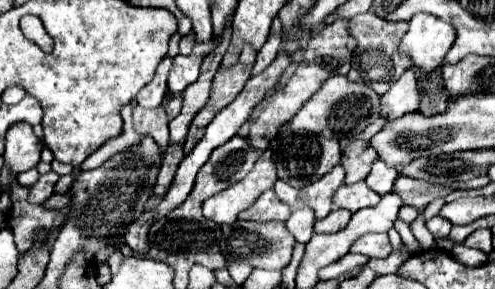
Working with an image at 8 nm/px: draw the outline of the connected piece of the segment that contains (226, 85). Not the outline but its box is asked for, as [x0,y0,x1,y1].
[184,44,256,154]

